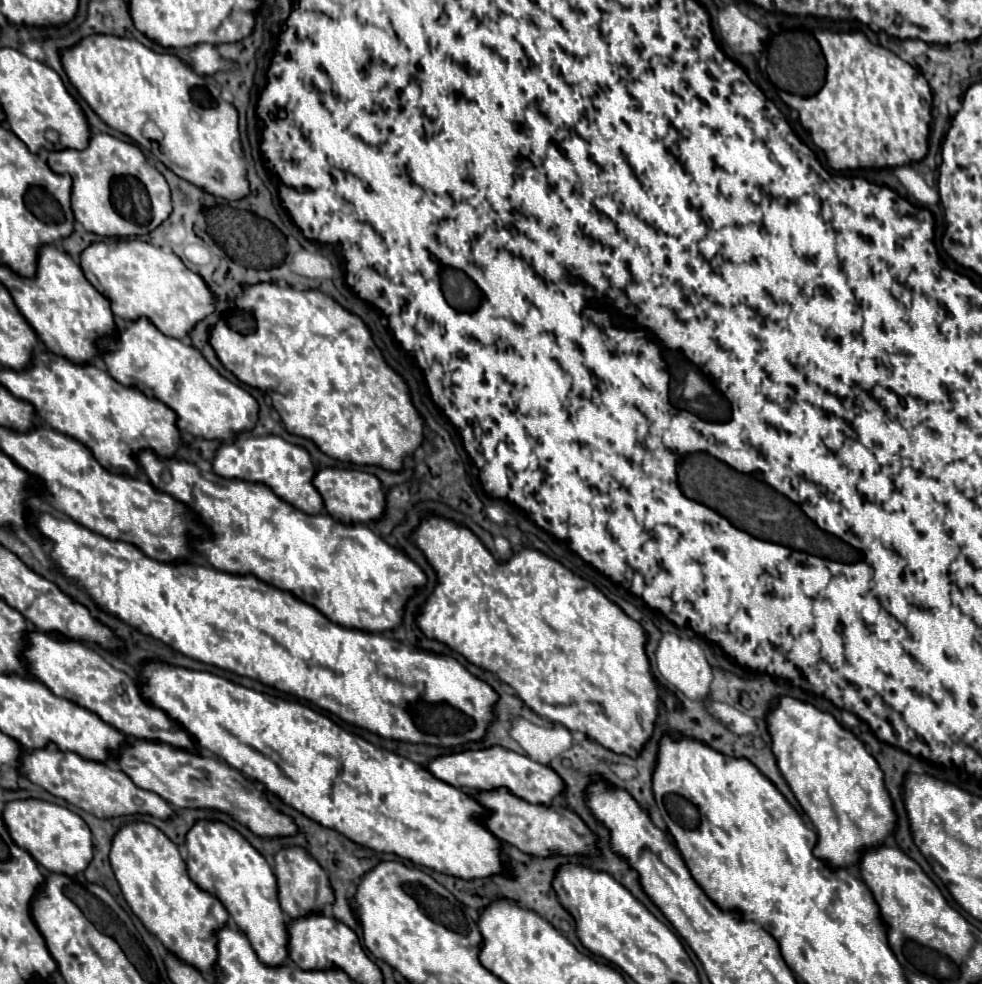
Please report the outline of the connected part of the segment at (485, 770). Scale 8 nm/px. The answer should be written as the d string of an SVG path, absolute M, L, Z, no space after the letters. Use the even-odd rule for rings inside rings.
M500 746L440 756L428 764L428 770L442 782L462 788L462 790L488 792L488 790L496 790L496 788L506 788L514 796L518 796L526 802L542 804L542 806L552 806L554 798L560 796L564 790L562 778L558 778L558 774L554 774L554 770L550 770L550 766L544 766L540 762L534 762L532 758L526 758L524 754L516 754L516 752L500 748Z

